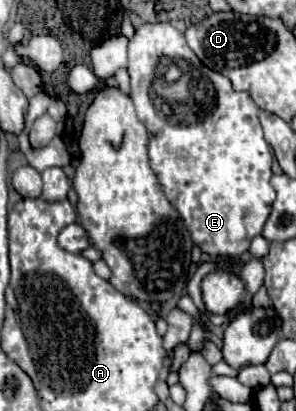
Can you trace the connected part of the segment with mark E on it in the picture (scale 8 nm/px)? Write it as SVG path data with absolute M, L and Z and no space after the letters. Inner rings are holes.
M143 23L135 31L135 37L129 41L129 75L131 99L141 123L149 131L149 165L157 175L163 195L187 227L193 243L213 259L235 259L249 251L251 239L261 235L275 201L275 189L269 183L273 175L273 155L263 139L259 107L255 101L247 91L235 91L225 75L207 69L191 51L183 33L169 23ZM177 61L179 79L173 81L167 75L171 75L171 65L177 65Z

